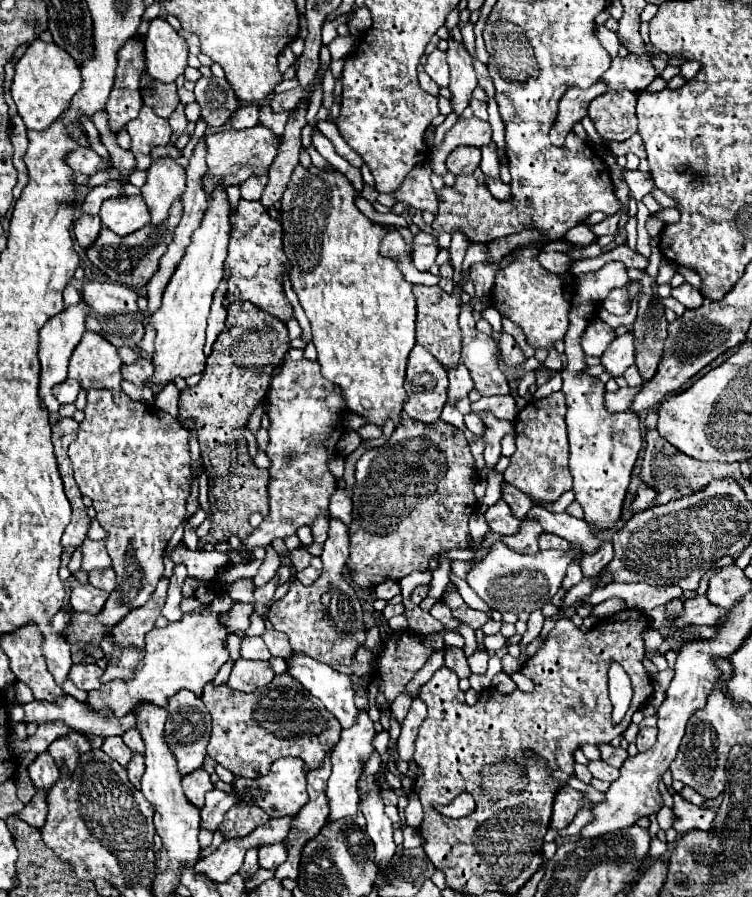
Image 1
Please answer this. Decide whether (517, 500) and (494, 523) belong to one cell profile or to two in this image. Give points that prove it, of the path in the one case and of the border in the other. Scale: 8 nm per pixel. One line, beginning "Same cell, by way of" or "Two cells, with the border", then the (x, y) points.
Two cells, with the border (502, 498), (511, 508), (513, 515), (517, 519), (522, 520)

